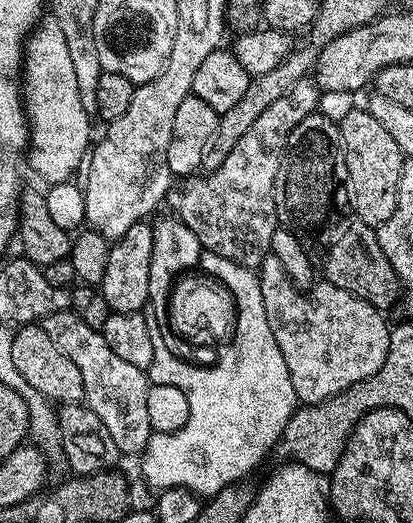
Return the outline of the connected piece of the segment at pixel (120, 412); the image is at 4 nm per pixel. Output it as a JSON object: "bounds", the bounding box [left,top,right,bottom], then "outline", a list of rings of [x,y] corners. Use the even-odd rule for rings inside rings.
{"bounds":[40,312,152,454],"outline":[[[74,312],[54,313],[51,317],[42,318],[40,324],[52,343],[56,343],[56,347],[72,359],[76,371],[80,371],[80,379],[84,383],[84,404],[96,411],[100,423],[108,427],[108,435],[112,435],[116,447],[123,454],[141,454],[152,432],[147,412],[151,384],[144,370],[120,359],[120,355],[108,347],[102,332],[92,330]]]}

